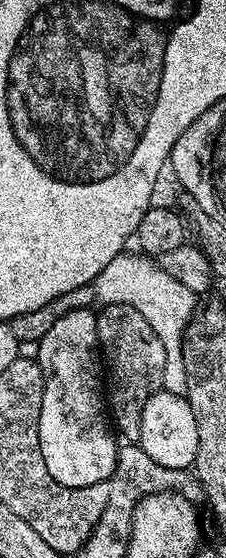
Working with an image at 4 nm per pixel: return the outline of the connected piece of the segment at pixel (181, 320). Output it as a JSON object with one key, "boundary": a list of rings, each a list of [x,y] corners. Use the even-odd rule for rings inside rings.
{"boundary":[[[124,252],[118,254],[101,272],[95,277],[94,287],[96,299],[103,306],[113,304],[127,304],[137,308],[153,332],[157,332],[161,344],[165,344],[165,372],[163,373],[162,389],[174,394],[186,395],[187,377],[185,376],[185,360],[183,359],[183,334],[191,322],[191,316],[197,309],[197,295],[189,292],[185,284],[173,280],[169,272],[159,267],[154,257],[142,252]]]}

